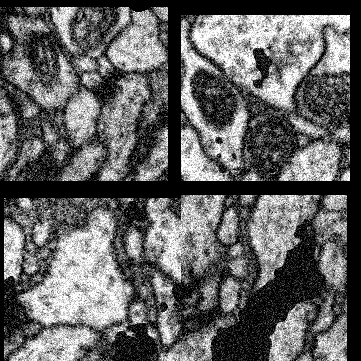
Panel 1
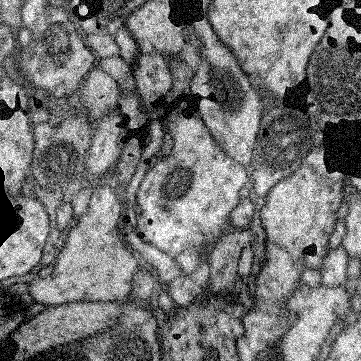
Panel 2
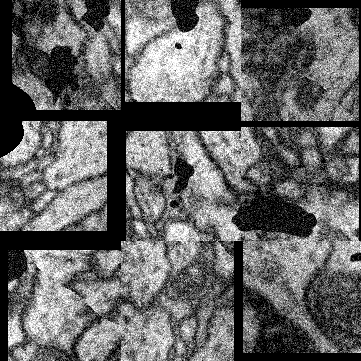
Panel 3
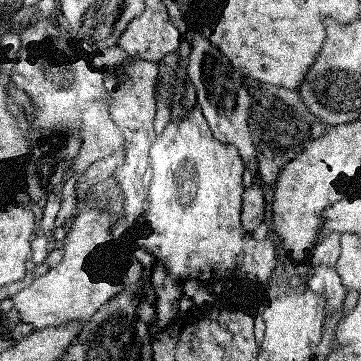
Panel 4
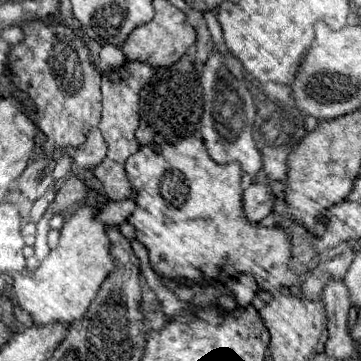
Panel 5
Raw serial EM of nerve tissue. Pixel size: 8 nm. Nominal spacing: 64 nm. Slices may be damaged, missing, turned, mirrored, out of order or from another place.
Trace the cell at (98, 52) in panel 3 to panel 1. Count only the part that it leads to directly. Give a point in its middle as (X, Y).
(81, 112)

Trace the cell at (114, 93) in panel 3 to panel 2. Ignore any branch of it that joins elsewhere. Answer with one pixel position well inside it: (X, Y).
(106, 150)

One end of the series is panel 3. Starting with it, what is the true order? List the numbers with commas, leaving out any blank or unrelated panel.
3, 2, 1, 4, 5

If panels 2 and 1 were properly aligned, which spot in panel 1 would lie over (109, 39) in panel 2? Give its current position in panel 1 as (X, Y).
(91, 58)

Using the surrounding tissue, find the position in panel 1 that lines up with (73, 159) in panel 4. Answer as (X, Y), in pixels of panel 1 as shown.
(49, 167)

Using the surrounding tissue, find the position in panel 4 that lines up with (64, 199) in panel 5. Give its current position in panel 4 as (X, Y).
(71, 205)

